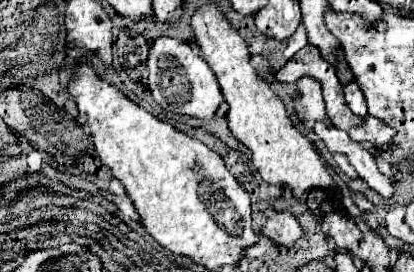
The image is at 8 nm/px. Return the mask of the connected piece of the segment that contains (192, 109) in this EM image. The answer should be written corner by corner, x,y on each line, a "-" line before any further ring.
158,37
150,41
148,89
162,109
200,119
210,119
222,103
222,91
210,65
200,55
196,55
192,43
182,43
172,37

